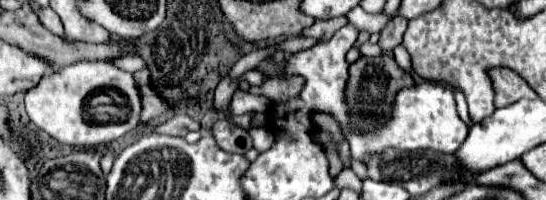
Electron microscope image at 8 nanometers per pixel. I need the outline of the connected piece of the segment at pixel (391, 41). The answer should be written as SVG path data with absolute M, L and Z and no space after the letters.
M395 17L395 21L391 21L379 35L379 47L387 53L387 51L393 51L399 43L401 43L401 37L407 29L407 19L401 19L401 17Z

